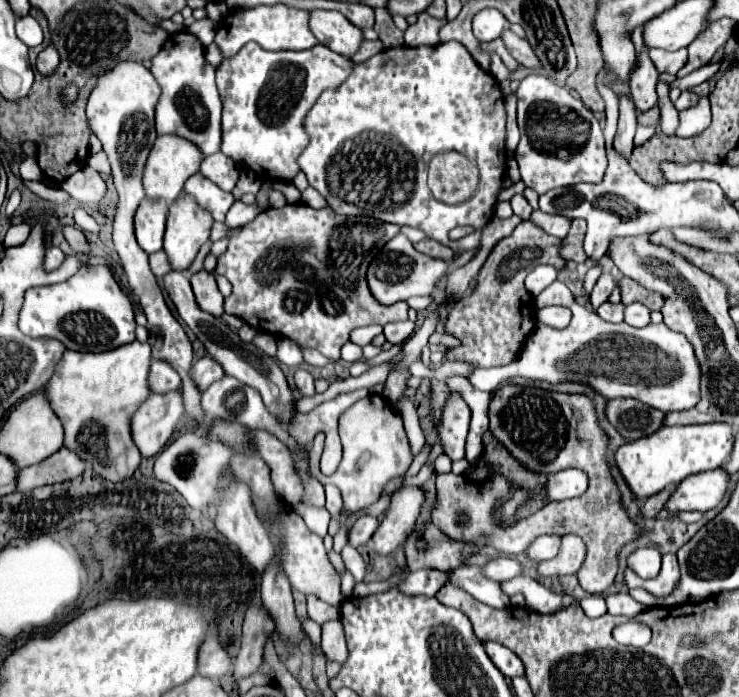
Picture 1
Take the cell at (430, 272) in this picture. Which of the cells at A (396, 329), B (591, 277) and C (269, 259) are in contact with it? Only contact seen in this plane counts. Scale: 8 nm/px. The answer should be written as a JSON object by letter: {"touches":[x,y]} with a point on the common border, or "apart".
{"A":"apart","B":"apart","C":{"touches":[367,281]}}

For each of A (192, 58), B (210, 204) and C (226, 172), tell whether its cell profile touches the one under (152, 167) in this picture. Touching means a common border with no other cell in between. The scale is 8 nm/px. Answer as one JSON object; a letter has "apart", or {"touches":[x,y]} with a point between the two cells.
{"A":{"touches":[185,139]},"B":{"touches":[186,180]},"C":{"touches":[200,164]}}

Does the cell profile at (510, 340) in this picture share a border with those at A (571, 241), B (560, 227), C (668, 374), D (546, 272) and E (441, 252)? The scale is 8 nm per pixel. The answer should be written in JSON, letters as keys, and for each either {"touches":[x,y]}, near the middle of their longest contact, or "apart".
{"A":{"touches":[559,251]},"B":{"touches":[544,231]},"C":{"touches":[516,358]},"D":{"touches":[529,273]},"E":"apart"}

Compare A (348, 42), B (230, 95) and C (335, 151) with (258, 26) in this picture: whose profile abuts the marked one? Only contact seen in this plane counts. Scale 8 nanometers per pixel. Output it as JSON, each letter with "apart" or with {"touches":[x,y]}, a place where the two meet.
{"A":{"touches":[310,28]},"B":{"touches":[269,49]},"C":"apart"}

